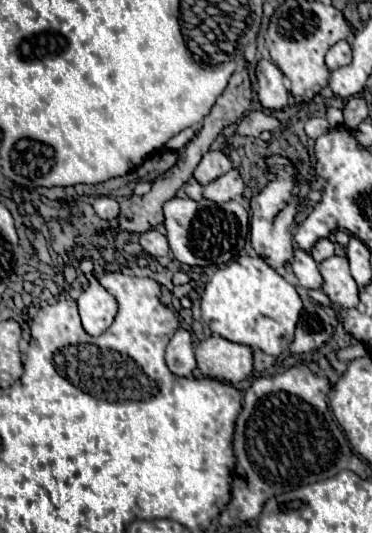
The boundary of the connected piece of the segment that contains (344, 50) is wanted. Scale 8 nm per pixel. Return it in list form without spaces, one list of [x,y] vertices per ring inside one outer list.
[[[339,41],[335,43],[327,55],[325,55],[325,65],[329,67],[329,71],[333,69],[339,69],[339,67],[345,67],[351,63],[351,47],[347,41]]]

